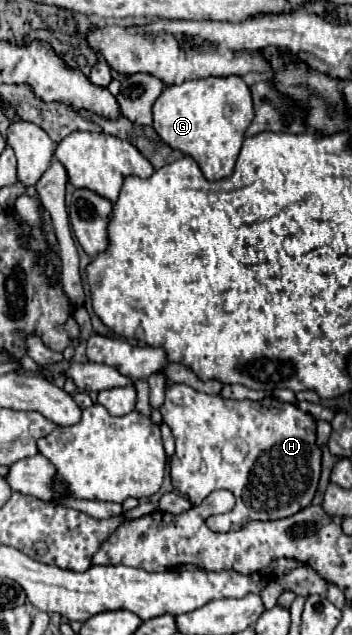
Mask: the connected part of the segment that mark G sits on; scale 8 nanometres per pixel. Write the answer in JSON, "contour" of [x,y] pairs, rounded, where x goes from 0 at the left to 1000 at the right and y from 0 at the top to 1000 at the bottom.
{"contour":[[[673,118],[520,128],[514,134],[469,137],[435,165],[440,209],[486,235],[548,247],[594,285],[622,285],[662,276],[662,263],[696,219],[696,203],[713,191],[713,146],[696,128]]]}

